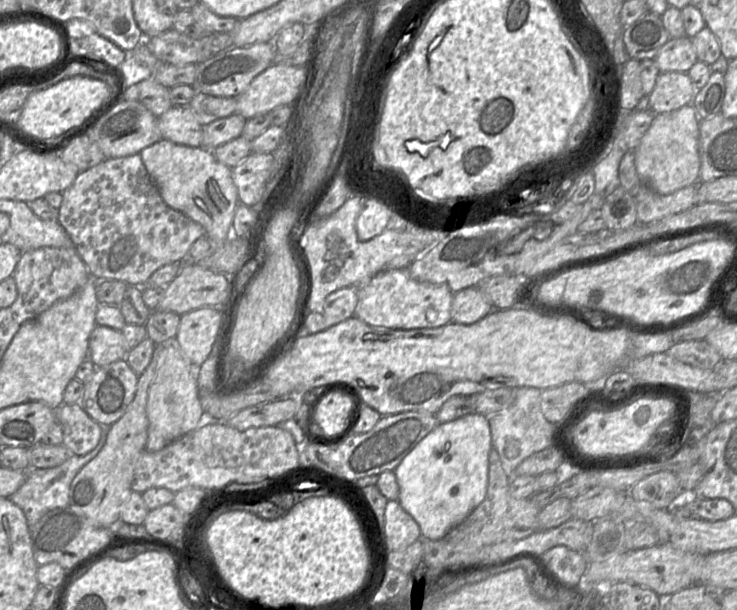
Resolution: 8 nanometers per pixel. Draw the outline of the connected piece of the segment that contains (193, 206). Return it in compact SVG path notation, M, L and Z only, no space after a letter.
M166 139L144 148L139 153L161 198L171 208L199 223L214 245L232 235L232 222L239 199L232 168L219 162L212 150L189 147Z

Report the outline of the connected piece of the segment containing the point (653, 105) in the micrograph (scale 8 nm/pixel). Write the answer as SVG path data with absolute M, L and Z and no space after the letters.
M662 72L649 95L649 108L654 114L668 113L692 103L696 89L686 72Z

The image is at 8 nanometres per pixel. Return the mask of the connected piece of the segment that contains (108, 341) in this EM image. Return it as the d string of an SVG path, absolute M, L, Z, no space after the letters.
M96 325L89 338L89 359L96 368L126 359L130 351L122 332Z

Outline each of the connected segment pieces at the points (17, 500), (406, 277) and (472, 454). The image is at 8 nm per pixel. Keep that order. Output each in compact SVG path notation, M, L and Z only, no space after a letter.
M110 426L102 427L102 434L98 445L88 454L84 456L70 455L70 457L60 466L47 469L30 469L24 484L14 492L9 498L24 513L29 528L33 527L45 514L57 509L70 506L69 490L71 482L77 473L103 448Z
M407 268L382 270L362 285L357 286L359 287L358 303L354 316L369 325L389 329L417 329L439 327L451 321L451 303L454 293L445 285L435 285L413 279Z
M472 412L452 421L438 423L393 470L399 486L398 502L418 523L423 539L443 538L482 503L487 493L491 449L492 438L488 416Z

